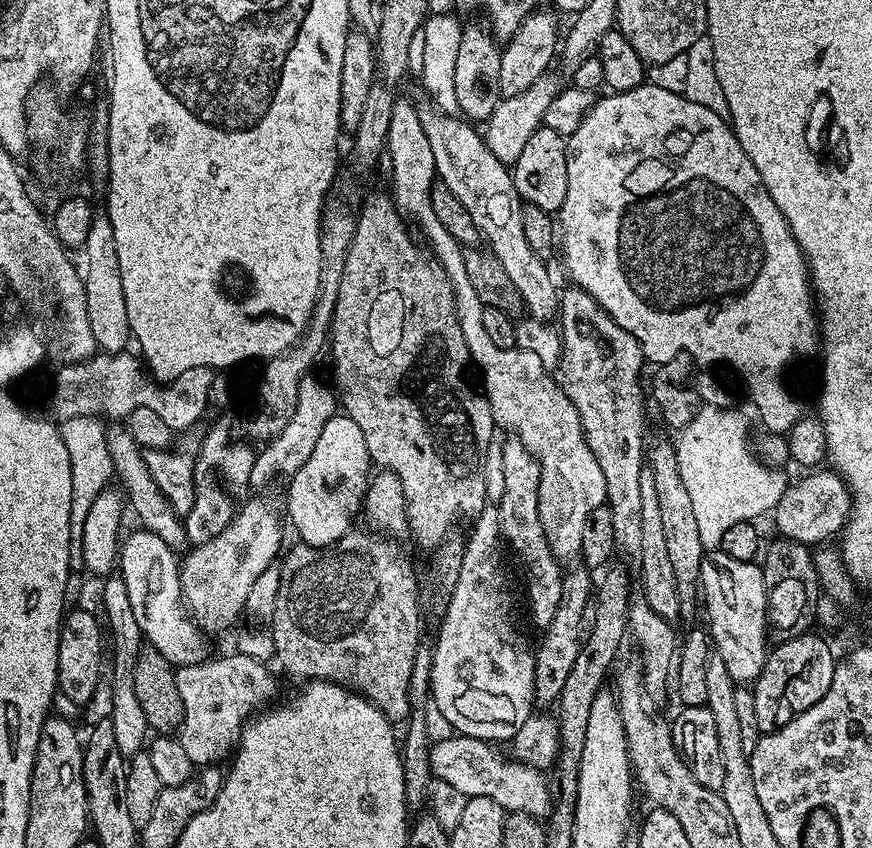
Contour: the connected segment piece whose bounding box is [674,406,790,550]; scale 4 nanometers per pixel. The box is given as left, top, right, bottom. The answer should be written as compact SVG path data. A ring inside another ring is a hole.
M732 406L697 407L694 418L686 427L679 429L677 436L680 437L675 437L674 440L678 454L678 470L682 474L682 483L690 493L694 515L698 522L698 538L702 538L705 550L719 549L722 534L726 534L726 530L730 530L730 526L735 526L737 522L747 520L756 522L763 512L771 513L790 483L789 477L784 477L779 467L762 462L753 445L752 448L748 445L748 420L734 409Z

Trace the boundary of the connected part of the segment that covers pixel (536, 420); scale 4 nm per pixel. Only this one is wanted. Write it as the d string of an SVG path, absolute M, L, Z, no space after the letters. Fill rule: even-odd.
M393 103L390 114L390 130L386 145L387 159L392 159L392 188L390 195L396 201L397 208L409 221L417 220L420 223L419 235L426 241L433 257L439 260L452 284L452 293L456 299L456 313L460 319L462 336L466 338L468 355L471 363L480 367L480 376L484 379L483 395L488 398L488 405L492 411L492 419L497 425L509 428L511 435L530 450L530 454L540 464L540 493L538 494L538 514L542 522L542 530L546 530L546 542L550 542L550 550L557 560L567 562L575 561L580 555L582 546L582 530L586 527L586 518L590 518L590 510L606 503L606 477L602 474L602 466L598 466L598 458L594 458L594 450L584 437L582 422L578 410L566 398L559 383L550 377L550 369L534 354L525 348L502 348L486 334L482 327L482 310L485 304L478 298L474 286L470 284L470 277L466 274L466 264L462 245L447 232L446 226L438 222L438 214L434 214L432 205L432 186L437 183L438 177L434 166L434 153L430 151L430 142L426 138L426 130L422 130L420 113L415 107L408 104Z

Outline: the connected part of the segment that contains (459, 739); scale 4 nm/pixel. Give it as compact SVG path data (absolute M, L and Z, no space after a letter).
M448 734L445 740L440 740L431 745L428 749L430 766L432 774L436 780L445 780L460 791L464 797L485 796L486 798L494 798L494 802L498 802L498 806L502 806L507 813L509 812L525 812L537 818L547 817L552 811L552 789L550 780L541 769L532 768L528 764L523 764L520 760L512 759L511 755L499 752L495 743L479 740L478 738L470 738L459 734Z

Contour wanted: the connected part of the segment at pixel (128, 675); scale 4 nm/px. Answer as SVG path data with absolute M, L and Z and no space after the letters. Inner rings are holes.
M111 573L106 576L103 584L103 602L101 611L104 617L110 637L110 713L108 718L114 728L114 738L117 739L118 750L125 758L130 758L136 752L141 751L148 740L149 726L146 722L146 714L139 705L134 693L134 665L138 658L138 650L144 643L141 627L135 621L134 610L131 609L130 598L127 597L126 584L119 573ZM113 642L113 644L112 644ZM147 734L147 736L146 736Z

